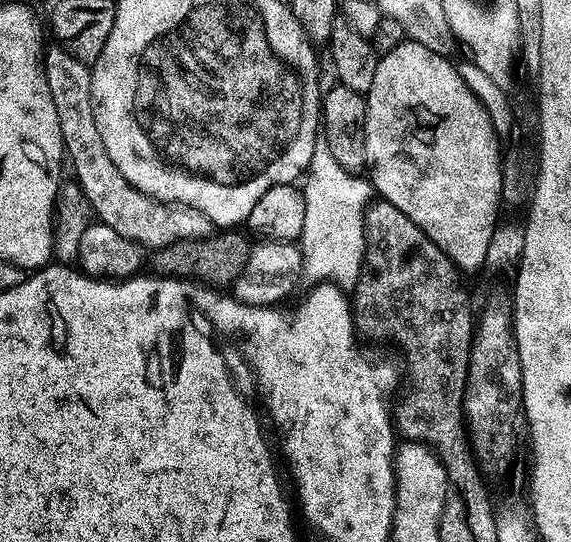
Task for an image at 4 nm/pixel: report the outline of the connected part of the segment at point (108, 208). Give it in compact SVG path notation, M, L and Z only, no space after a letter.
M47 48L43 52L42 67L46 70L48 91L52 91L52 103L56 103L56 115L60 115L60 135L69 168L70 165L74 168L75 174L73 176L83 189L84 195L87 196L88 203L93 209L93 216L101 224L112 227L112 231L116 231L116 235L124 235L124 239L132 239L137 245L150 251L153 249L162 251L165 250L168 243L180 243L184 239L207 237L209 233L215 232L216 227L208 219L208 215L204 215L204 211L196 211L196 207L188 207L184 203L176 203L175 201L157 201L156 198L149 197L144 191L140 191L131 178L124 176L119 171L116 163L108 155L100 131L96 131L94 108L92 108L91 66L80 63L66 49L53 48Z

